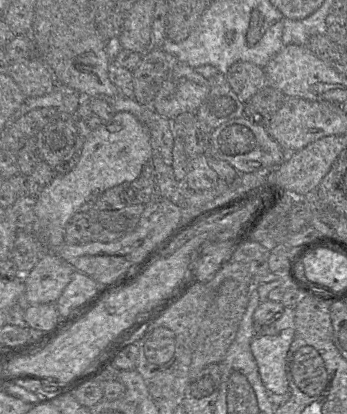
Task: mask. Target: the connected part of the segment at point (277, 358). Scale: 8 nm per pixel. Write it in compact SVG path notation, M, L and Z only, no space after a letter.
M287 328L277 335L256 335L250 345L264 387L273 394L289 391L286 357L294 338L294 329Z

